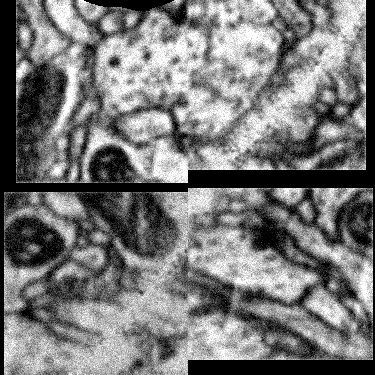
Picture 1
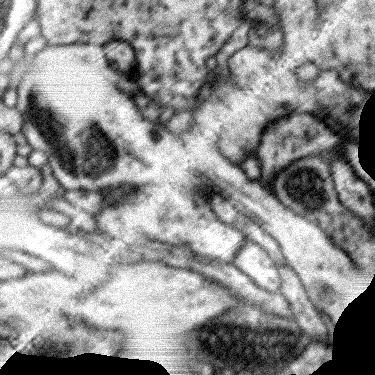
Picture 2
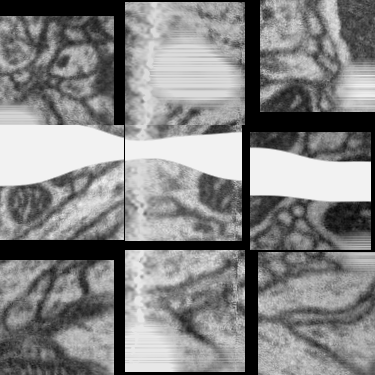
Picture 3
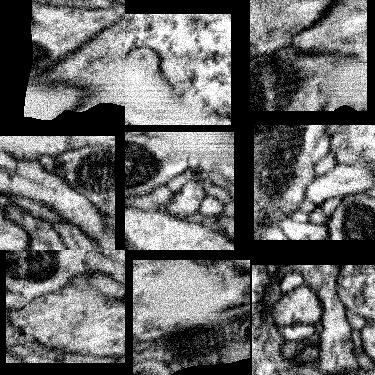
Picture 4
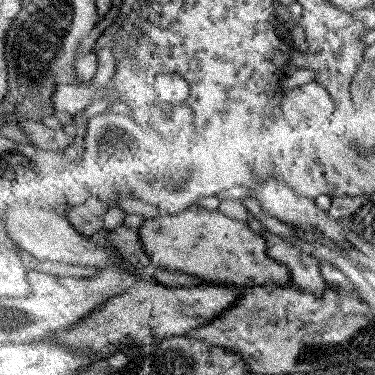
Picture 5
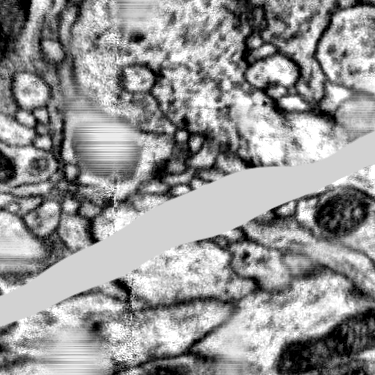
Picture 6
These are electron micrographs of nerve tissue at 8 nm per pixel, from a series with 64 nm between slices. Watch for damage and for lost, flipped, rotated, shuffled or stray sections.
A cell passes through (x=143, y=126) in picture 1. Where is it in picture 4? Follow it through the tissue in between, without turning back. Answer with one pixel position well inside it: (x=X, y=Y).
(x=349, y=179)

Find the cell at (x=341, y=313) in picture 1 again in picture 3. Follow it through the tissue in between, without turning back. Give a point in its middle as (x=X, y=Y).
(x=66, y=290)

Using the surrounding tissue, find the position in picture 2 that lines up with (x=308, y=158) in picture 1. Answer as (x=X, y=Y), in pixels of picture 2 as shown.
(x=261, y=123)

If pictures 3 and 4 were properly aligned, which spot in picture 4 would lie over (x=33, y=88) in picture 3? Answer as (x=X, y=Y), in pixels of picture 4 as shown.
(x=340, y=332)

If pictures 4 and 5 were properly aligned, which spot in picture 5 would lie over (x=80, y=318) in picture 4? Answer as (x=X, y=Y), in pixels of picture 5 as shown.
(x=211, y=240)

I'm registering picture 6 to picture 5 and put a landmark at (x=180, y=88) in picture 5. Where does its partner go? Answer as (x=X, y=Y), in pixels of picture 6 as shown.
(x=150, y=76)

